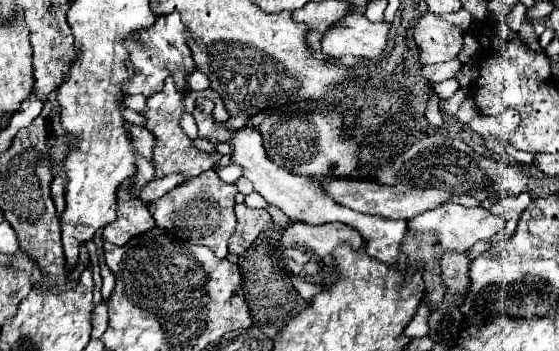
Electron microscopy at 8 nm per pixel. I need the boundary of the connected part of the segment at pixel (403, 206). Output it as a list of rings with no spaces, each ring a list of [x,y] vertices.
[[[330,179],[324,183],[326,193],[340,205],[356,209],[360,213],[372,213],[388,219],[412,219],[418,213],[436,209],[450,201],[450,193],[440,189],[416,189],[412,185],[380,185],[372,181],[350,181],[350,179]]]

